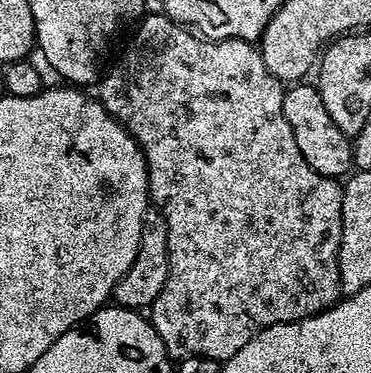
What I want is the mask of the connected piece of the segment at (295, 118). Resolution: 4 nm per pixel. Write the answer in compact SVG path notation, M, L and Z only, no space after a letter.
M299 82L288 87L283 94L285 122L289 122L289 130L293 130L293 138L297 138L297 150L305 158L313 170L322 176L343 178L352 171L352 141L341 130L337 130L337 122L329 118L329 110L325 110L325 102L321 102L318 87L311 82Z

